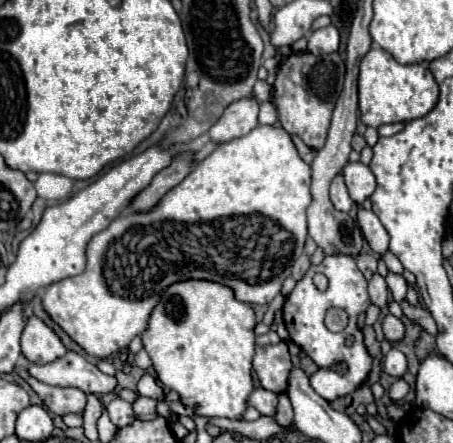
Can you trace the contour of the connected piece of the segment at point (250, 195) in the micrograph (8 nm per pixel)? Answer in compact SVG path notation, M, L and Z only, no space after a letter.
M256 126L250 134L220 144L208 158L198 162L194 166L194 170L176 188L172 188L166 194L166 198L162 198L160 204L154 210L150 210L146 214L136 214L132 210L124 210L118 218L114 218L110 222L110 226L106 230L92 236L92 240L86 246L86 270L80 276L64 278L60 282L54 282L54 284L46 286L44 292L42 292L42 308L78 346L82 346L90 356L102 360L102 358L108 358L114 352L120 352L120 350L128 348L130 340L144 332L144 328L148 324L148 316L150 316L152 308L156 306L156 302L160 300L162 290L168 288L174 282L190 280L190 278L212 280L212 282L220 282L220 284L230 286L240 302L268 304L280 292L282 282L290 276L292 262L304 250L304 242L306 242L306 236L308 236L306 234L306 208L310 206L310 200L312 200L310 198L310 166L298 156L298 150L292 142L292 136L282 126Z

